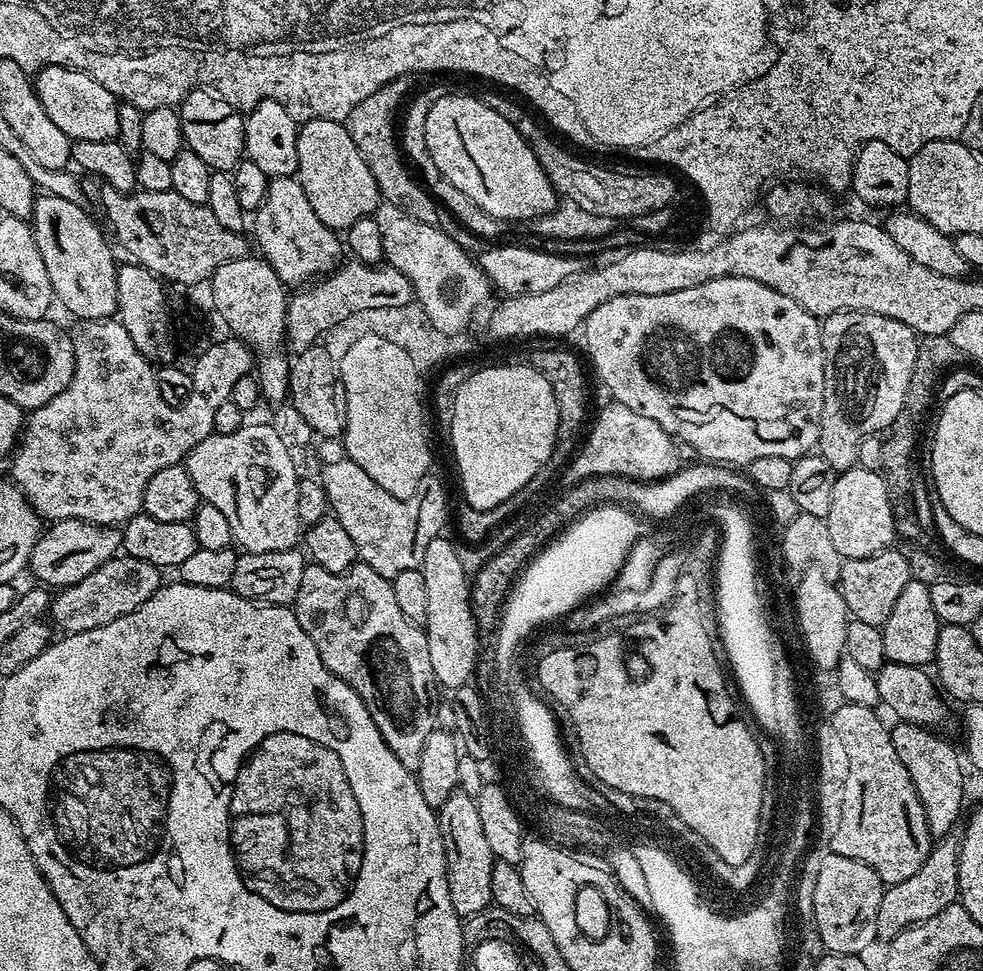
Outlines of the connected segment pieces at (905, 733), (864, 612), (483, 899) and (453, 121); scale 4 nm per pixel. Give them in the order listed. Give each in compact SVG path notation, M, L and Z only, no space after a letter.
M896 722L891 725L892 741L898 759L906 766L910 774L910 782L918 794L918 802L922 804L925 820L928 823L928 834L933 838L944 838L960 816L964 808L964 768L960 765L960 756L956 748L944 736L939 736L939 731L931 728L924 728L920 724L906 724Z
M899 547L884 548L870 558L850 558L841 563L838 587L848 607L849 617L858 622L870 622L870 626L880 628L890 616L898 594L912 579L912 571L902 558Z
M459 790L452 792L439 808L438 819L440 837L444 843L444 861L448 867L450 902L454 902L454 910L461 918L477 916L492 904L490 874L494 874L497 858L490 850L490 841L484 837L476 797Z
M445 94L425 111L424 137L430 158L434 158L434 166L438 166L440 173L451 184L458 186L458 190L462 190L466 198L478 202L478 206L482 206L486 214L505 222L523 222L544 216L558 205L558 193L552 187L550 178L546 178L534 150L524 141L522 134L518 134L518 130L514 130L514 126L506 122L499 107L491 108L476 96Z

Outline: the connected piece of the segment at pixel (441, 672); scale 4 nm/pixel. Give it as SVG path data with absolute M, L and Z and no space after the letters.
M447 535L435 536L426 546L422 571L426 578L426 618L424 624L428 633L430 666L437 685L455 690L469 683L476 668L476 651L482 643L472 617L468 601L470 587L469 573L464 573L460 552L447 540Z

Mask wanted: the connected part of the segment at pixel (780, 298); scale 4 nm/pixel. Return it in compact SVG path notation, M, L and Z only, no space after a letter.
M727 276L690 286L686 290L674 290L674 294L630 294L610 298L610 302L602 302L598 310L585 318L582 333L584 344L588 347L588 356L601 382L612 391L611 399L615 403L630 406L630 410L638 410L638 414L646 414L646 418L654 418L654 422L658 422L658 426L662 426L662 430L666 430L672 437L690 442L697 457L705 461L719 462L724 466L747 466L754 458L771 456L795 462L801 456L809 455L819 445L824 397L824 355L820 326L821 321L802 310L794 298L786 298L786 294L778 294L778 290L770 290L770 286L762 286L762 282L754 282L750 278Z

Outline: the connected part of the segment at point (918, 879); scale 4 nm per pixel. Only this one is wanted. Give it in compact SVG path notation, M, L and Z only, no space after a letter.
M944 838L933 843L926 862L922 862L922 867L911 878L906 878L906 882L887 885L882 894L882 906L878 906L877 937L881 941L884 939L884 942L891 942L902 930L926 922L926 918L934 918L934 914L946 910L946 906L957 903L960 894L959 861L957 841Z

